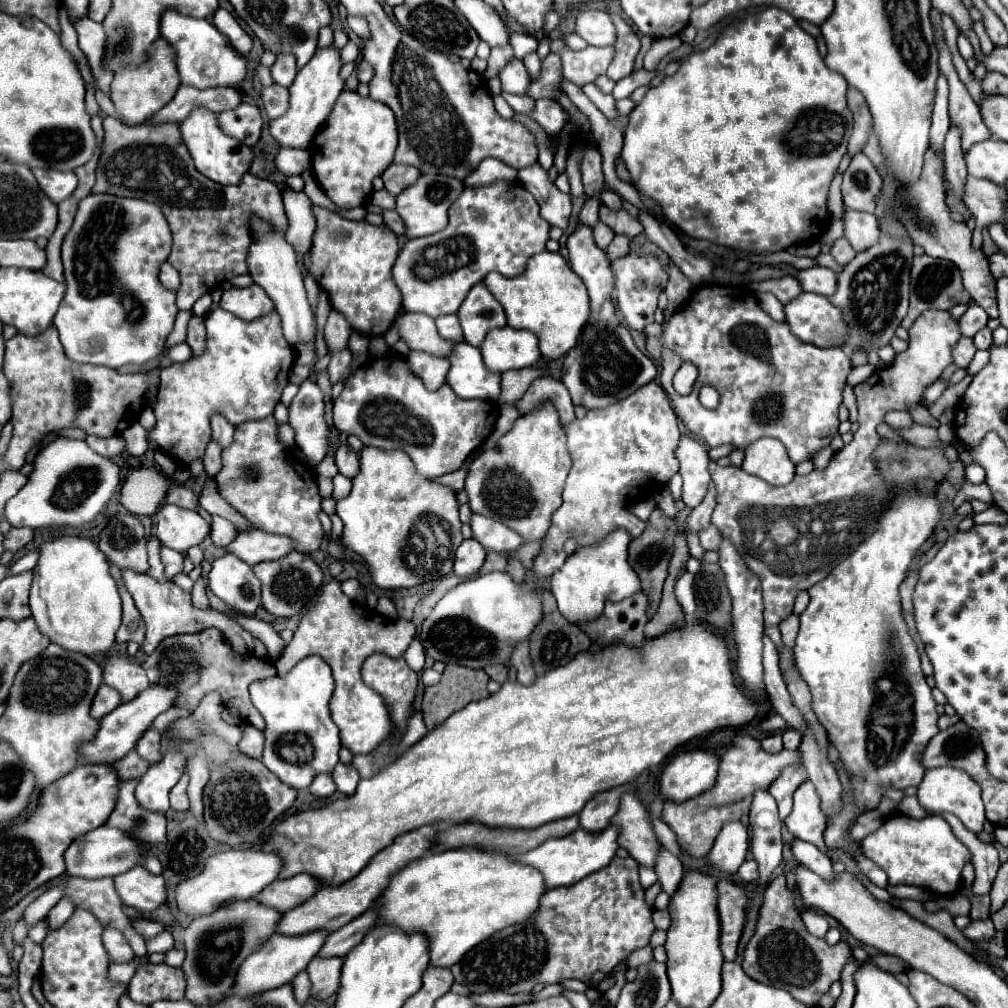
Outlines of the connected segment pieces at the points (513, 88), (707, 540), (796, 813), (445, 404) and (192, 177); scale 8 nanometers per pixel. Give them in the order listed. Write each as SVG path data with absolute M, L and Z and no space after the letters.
M513 58L499 74L499 80L501 80L501 86L505 92L509 94L515 94L515 96L527 96L529 92L529 84L531 84L531 78L523 66L521 60Z
M711 524L709 528L705 528L705 530L701 530L699 538L701 538L701 546L703 546L705 550L715 550L715 552L717 552L717 548L719 548L721 540L723 540L721 532L719 532L713 524Z
M805 780L793 794L793 810L783 820L787 830L809 844L815 844L823 854L833 854L823 842L825 814L821 812L821 800L817 800L817 792L813 792L813 782Z
M387 354L387 356L369 360L367 364L359 366L359 368L345 380L345 388L343 388L341 396L333 400L333 422L335 422L335 426L337 426L339 432L343 432L343 434L355 434L357 438L363 440L365 446L375 446L375 448L383 448L383 450L403 450L403 452L407 452L407 454L411 456L411 460L415 462L415 468L417 468L423 476L429 476L429 478L439 478L441 474L449 474L449 472L453 472L453 470L459 470L461 464L463 464L463 460L465 460L471 452L475 452L475 450L487 440L487 436L493 432L495 414L499 414L499 410L495 412L495 406L489 404L489 402L475 402L475 400L461 400L461 398L457 398L455 392L449 388L449 384L443 384L437 392L429 392L429 390L421 384L421 380L417 380L417 376L413 376L413 372L409 372L407 360L405 360L403 356L399 356L399 354Z
M107 116L103 120L105 128L105 152L99 158L97 166L97 182L93 186L93 192L105 192L105 194L115 194L115 196L131 196L131 198L143 198L153 204L157 204L173 232L173 248L167 258L167 262L179 270L181 274L181 286L177 290L177 308L179 310L191 310L195 300L201 298L203 294L211 292L217 284L231 280L233 276L247 274L247 254L249 246L253 244L251 236L251 226L249 220L251 216L259 216L265 222L269 222L275 232L285 234L287 230L287 216L283 210L281 202L281 192L277 184L269 180L261 180L253 174L245 174L239 184L235 186L221 186L197 172L193 166L193 160L187 152L187 148L181 144L181 136L177 130L177 124L159 124L159 126L137 126L129 128L115 118Z

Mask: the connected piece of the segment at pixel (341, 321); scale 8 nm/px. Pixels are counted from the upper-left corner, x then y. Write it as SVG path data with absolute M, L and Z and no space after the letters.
M331 310L329 314L329 320L327 320L327 326L324 328L324 339L327 342L328 353L325 357L318 360L318 369L323 371L327 369L331 358L331 352L341 350L347 346L347 338L349 338L349 322L345 322L345 316L341 316L341 312L337 310Z

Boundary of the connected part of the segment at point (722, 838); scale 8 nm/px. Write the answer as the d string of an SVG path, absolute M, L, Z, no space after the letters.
M725 822L721 832L715 838L715 844L709 852L711 866L735 874L737 868L745 862L745 854L749 850L749 834L741 822Z

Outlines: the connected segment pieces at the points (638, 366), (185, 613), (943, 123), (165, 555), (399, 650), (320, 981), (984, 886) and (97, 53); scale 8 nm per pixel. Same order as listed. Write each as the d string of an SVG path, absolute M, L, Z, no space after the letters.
M579 224L575 232L567 238L567 250L573 272L583 280L583 284L589 290L591 318L583 328L577 346L565 356L561 382L567 386L575 406L583 406L587 410L607 408L609 404L623 400L625 396L633 394L637 388L651 382L657 374L657 366L639 348L635 348L629 330L621 328L617 316L613 316L615 314L611 302L613 274L605 250L593 244L593 230L589 226Z
M121 570L121 576L125 580L125 586L129 590L129 594L135 600L137 610L141 612L147 632L145 632L145 642L143 642L143 650L145 654L151 654L157 644L167 638L167 636L175 636L175 634L185 634L185 632L201 632L205 628L219 628L229 640L231 644L241 650L241 652L251 652L253 650L253 636L243 630L233 618L213 610L213 608L195 608L191 594L181 590L177 584L173 582L157 582L153 580L149 574L139 574L133 570Z
M939 74L937 78L937 96L935 96L935 106L933 106L933 126L931 126L931 144L935 150L943 148L945 134L949 130L949 114L947 114L947 78Z
M161 548L161 562L165 566L165 578L167 580L173 580L177 574L181 574L183 570L183 554L179 552L173 552L169 548Z
M331 580L321 586L317 602L303 614L293 640L287 644L283 656L275 662L275 668L279 676L285 676L289 668L293 668L307 654L319 654L331 666L335 678L335 692L329 708L333 722L339 728L341 744L353 754L371 754L377 744L383 744L383 740L391 736L395 728L383 696L365 686L361 680L361 664L365 658L369 658L369 654L375 652L401 656L407 650L413 634L413 622L405 618L391 620L371 608L361 608L355 600L341 592L337 580Z
M313 958L307 966L311 980L311 998L315 1002L325 1002L339 988L343 958Z
M945 812L941 814L953 828L953 832L957 834L957 838L969 848L971 852L971 862L975 866L975 880L971 884L971 892L975 896L981 896L981 894L989 894L991 890L991 884L995 880L995 874L1001 866L999 862L999 856L997 856L997 850L993 848L993 844L985 844L981 842L971 830L967 830L959 818L955 818L953 814Z
M85 18L75 24L75 30L79 34L79 48L85 52L93 78L97 82L97 88L105 94L109 94L109 84L113 82L113 72L105 68L105 30L101 24Z

